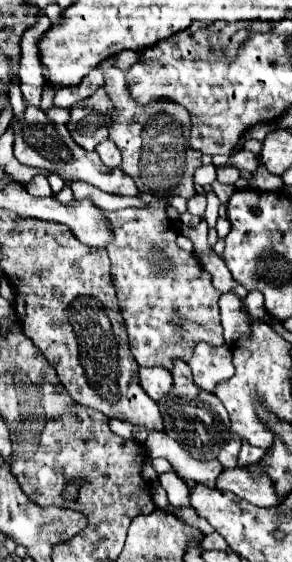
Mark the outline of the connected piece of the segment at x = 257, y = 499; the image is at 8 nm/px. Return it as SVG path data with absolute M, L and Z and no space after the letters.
M244 468L224 470L216 480L216 488L234 492L238 498L248 500L254 506L272 508L276 504L276 496L272 494L272 482L268 482L264 474L260 478L252 478L252 474L248 474Z

